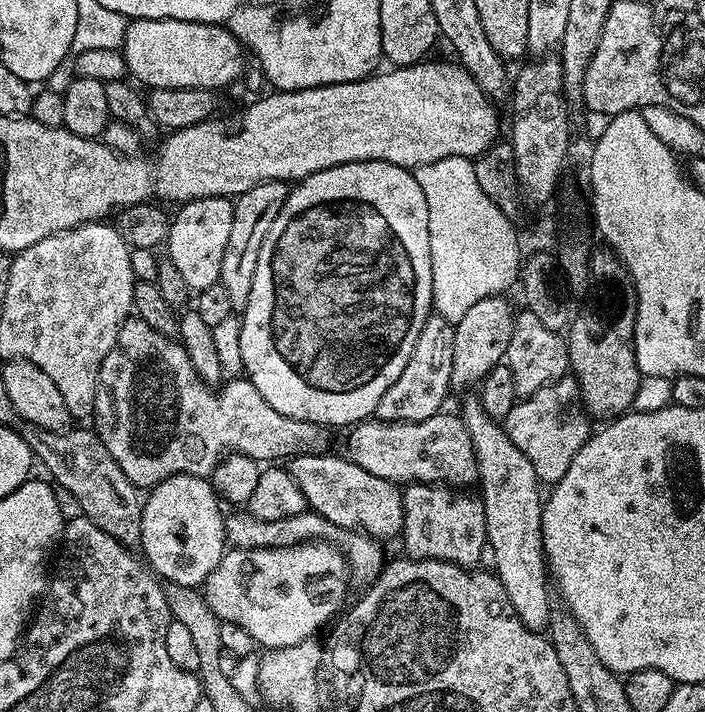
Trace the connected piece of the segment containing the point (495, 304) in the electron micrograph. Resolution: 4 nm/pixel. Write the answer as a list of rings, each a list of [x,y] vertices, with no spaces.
[[[503,295],[482,298],[475,306],[470,306],[466,310],[466,315],[454,325],[454,362],[452,363],[452,388],[468,388],[479,385],[481,380],[494,370],[494,366],[501,363],[508,355],[510,346],[510,334],[514,334],[514,322],[516,321],[516,312],[512,304]]]

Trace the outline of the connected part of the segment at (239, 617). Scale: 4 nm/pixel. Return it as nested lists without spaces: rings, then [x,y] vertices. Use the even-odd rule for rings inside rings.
[[[306,540],[285,548],[229,547],[218,567],[204,579],[202,593],[210,610],[221,622],[234,622],[242,626],[242,630],[247,630],[261,649],[267,650],[294,646],[303,640],[313,639],[316,631],[324,623],[327,625],[345,607],[344,595],[348,588],[348,563],[344,561],[340,549],[323,540]]]

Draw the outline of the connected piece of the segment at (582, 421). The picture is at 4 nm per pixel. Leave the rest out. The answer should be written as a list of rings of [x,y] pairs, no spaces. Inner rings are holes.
[[[569,374],[552,384],[542,386],[534,394],[517,399],[516,405],[506,414],[502,422],[504,433],[526,454],[530,466],[534,466],[534,474],[540,479],[541,485],[557,484],[570,470],[570,462],[574,462],[574,454],[582,450],[590,435],[590,417],[584,411],[580,401],[580,387],[575,376]]]

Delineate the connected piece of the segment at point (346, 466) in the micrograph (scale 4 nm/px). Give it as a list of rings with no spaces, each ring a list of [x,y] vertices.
[[[343,455],[294,456],[287,461],[288,473],[298,482],[298,490],[306,498],[308,508],[334,526],[363,532],[388,542],[391,536],[399,537],[404,526],[404,498],[401,489],[386,478],[362,470]]]

